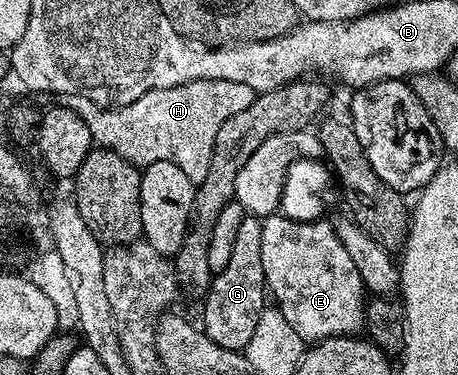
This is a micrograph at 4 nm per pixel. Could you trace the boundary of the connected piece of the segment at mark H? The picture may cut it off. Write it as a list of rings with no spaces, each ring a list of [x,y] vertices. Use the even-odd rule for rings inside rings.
[[[193,79],[190,83],[181,83],[175,87],[165,87],[144,93],[136,97],[136,101],[122,106],[99,106],[96,101],[83,95],[61,96],[61,106],[72,109],[88,125],[91,140],[99,148],[115,151],[120,157],[135,165],[145,165],[156,161],[172,161],[172,165],[180,165],[184,173],[196,185],[204,181],[208,173],[208,164],[212,161],[212,145],[216,145],[216,133],[220,133],[220,125],[232,117],[232,113],[240,113],[240,109],[248,109],[252,105],[255,91],[240,81],[224,81],[223,79]]]

